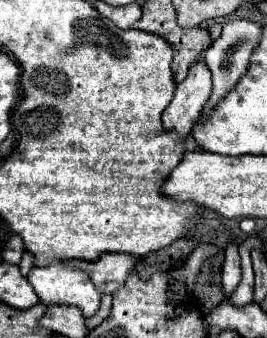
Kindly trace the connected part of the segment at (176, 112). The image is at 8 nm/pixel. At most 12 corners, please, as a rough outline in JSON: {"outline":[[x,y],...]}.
{"outline":[[195,62],[163,112],[187,136],[211,94],[213,76]]}

